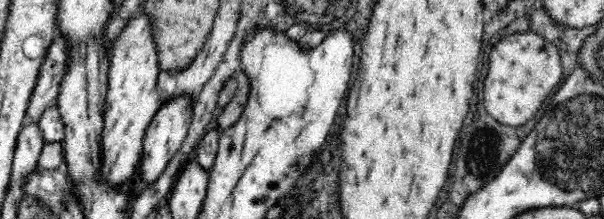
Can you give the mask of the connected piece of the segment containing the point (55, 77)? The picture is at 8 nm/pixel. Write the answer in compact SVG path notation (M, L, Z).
M59 36L52 41L43 65L41 65L41 71L26 111L26 121L38 123L45 108L49 108L57 102L59 85L67 70L67 62L67 40L63 36Z

